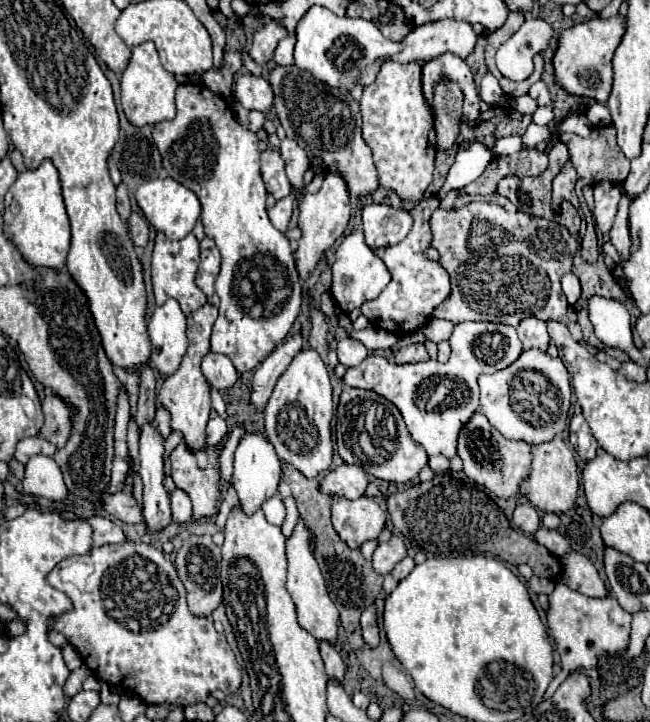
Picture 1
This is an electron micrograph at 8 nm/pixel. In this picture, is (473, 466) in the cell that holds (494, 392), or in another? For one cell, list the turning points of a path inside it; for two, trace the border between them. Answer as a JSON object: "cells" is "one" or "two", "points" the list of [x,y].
{"cells":"two","points":[[481,411],[486,415],[490,424],[504,438],[527,442],[533,445]]}

